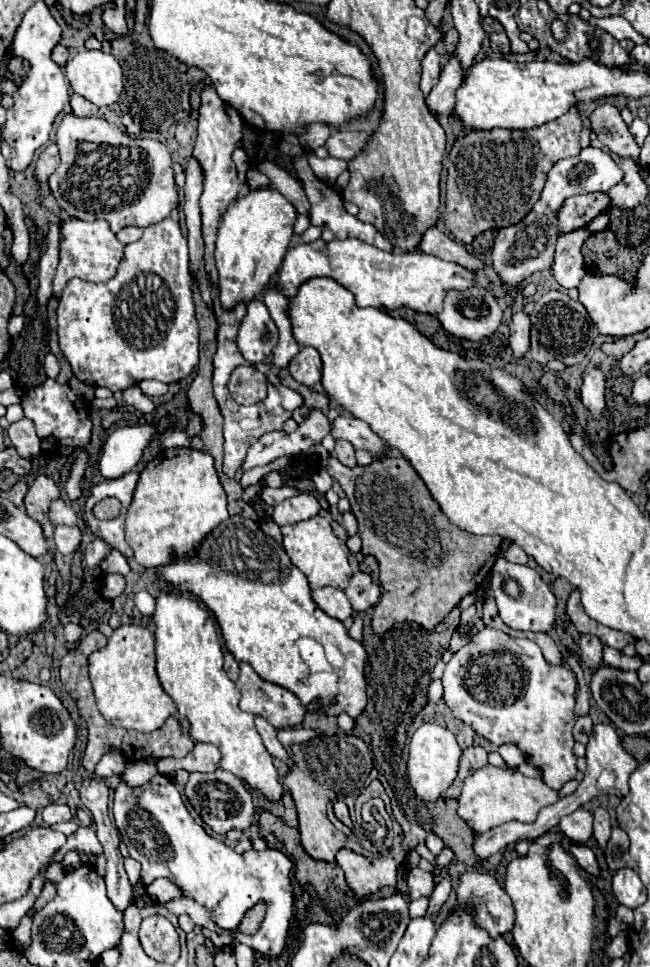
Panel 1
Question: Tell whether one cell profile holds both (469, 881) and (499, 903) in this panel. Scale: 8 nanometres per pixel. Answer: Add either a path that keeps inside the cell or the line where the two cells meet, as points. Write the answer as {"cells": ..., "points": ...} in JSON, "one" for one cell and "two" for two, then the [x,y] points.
{"cells":"one","points":[[495,895]]}

